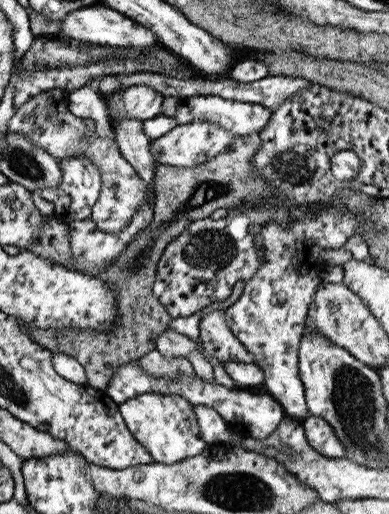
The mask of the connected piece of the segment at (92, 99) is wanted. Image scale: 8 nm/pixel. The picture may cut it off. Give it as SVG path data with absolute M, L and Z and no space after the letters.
M85 86L69 94L69 109L75 117L91 119L95 123L98 137L114 139L116 135L105 98Z

